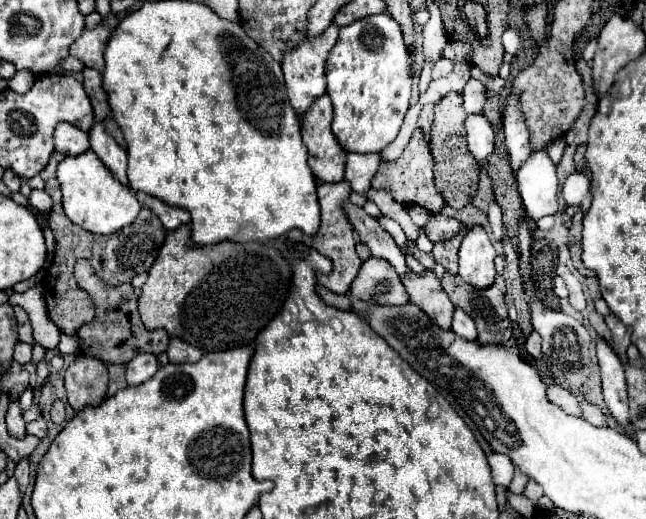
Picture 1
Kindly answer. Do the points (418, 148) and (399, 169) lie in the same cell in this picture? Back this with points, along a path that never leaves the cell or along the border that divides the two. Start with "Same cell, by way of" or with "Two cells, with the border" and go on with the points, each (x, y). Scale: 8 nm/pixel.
Same cell, by way of (407, 158)

